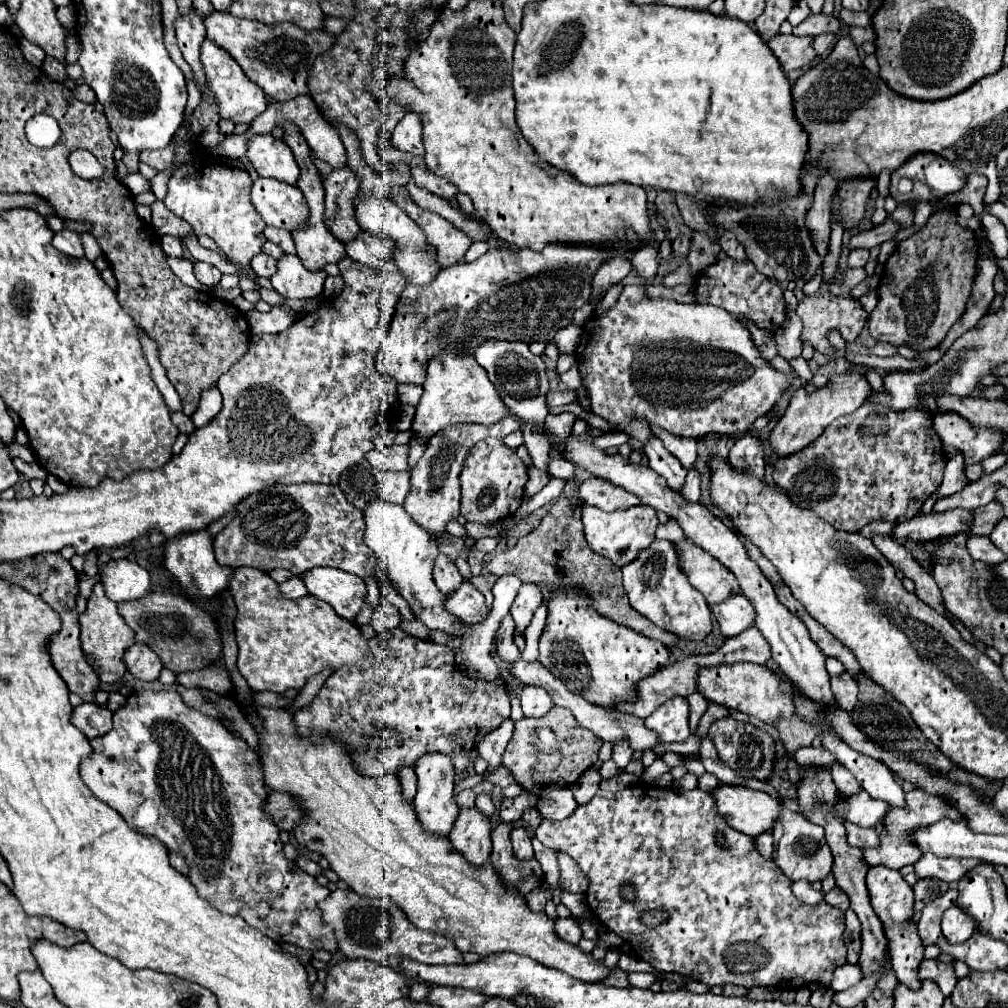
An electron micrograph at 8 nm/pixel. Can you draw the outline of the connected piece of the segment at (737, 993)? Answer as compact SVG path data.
M714 986L710 992L712 994L722 994L722 996L744 997L748 989L741 986Z

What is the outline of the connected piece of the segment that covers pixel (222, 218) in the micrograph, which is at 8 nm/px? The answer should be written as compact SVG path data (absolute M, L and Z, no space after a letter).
M174 138L164 150L142 150L140 152L140 162L148 164L156 172L170 170L170 180L168 180L168 194L164 198L164 204L180 218L184 218L188 224L194 228L196 220L196 234L206 234L210 236L220 250L226 254L226 258L240 266L248 268L250 260L262 252L262 246L266 242L264 238L264 228L266 222L260 218L256 208L250 202L250 174L246 170L230 168L224 162L208 162L202 164L202 160L192 154L192 158L180 166L176 164L176 146L178 138Z

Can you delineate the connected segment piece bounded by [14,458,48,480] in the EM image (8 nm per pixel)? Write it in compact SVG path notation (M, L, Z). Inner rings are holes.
M14 458L14 466L16 466L16 470L20 474L26 474L28 480L32 480L32 478L46 478L48 476L48 472L40 464L26 464L20 458Z

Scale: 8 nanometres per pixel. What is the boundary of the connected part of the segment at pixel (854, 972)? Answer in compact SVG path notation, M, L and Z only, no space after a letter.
M844 964L844 966L838 966L838 968L836 968L836 974L832 976L830 988L832 988L834 992L842 992L842 990L854 986L856 982L860 982L860 978L862 978L862 974L860 974L860 968L858 968L856 964L854 964L854 966Z

